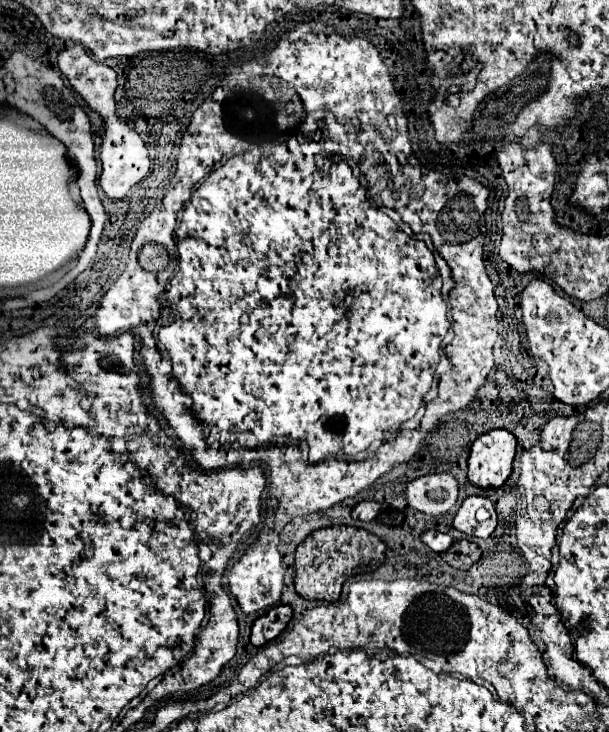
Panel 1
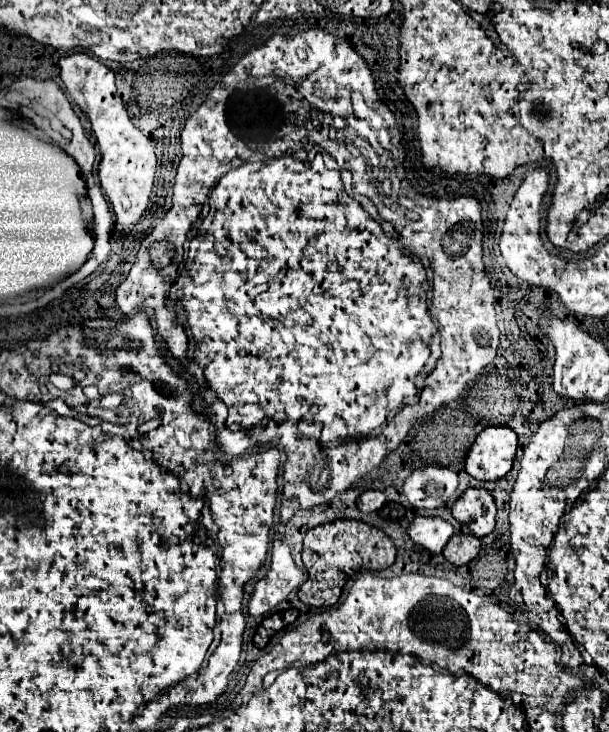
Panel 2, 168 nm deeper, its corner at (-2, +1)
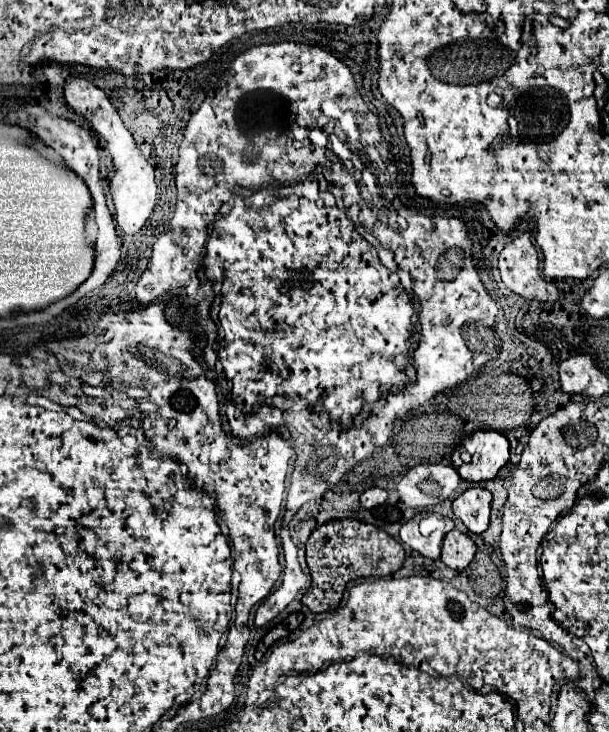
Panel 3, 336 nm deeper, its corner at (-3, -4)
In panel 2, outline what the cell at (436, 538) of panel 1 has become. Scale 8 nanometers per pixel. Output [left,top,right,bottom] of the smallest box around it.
[408,517,454,553]

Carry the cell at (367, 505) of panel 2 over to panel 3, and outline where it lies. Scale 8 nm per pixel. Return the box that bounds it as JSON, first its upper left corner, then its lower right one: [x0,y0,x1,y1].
[361,488,387,510]

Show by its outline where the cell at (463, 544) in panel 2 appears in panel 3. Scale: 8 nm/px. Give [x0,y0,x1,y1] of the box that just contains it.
[441,528,475,570]

